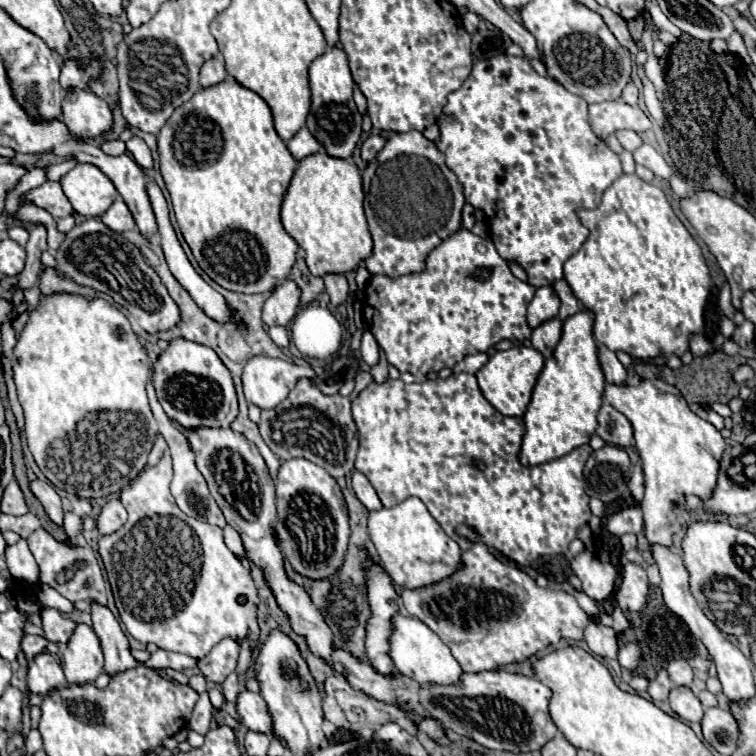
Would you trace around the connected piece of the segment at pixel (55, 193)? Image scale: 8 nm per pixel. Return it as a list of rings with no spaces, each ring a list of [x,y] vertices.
[[[46,181],[44,185],[40,185],[38,189],[32,189],[28,193],[24,193],[20,197],[20,203],[26,205],[26,203],[32,203],[36,207],[42,207],[46,209],[54,219],[58,217],[68,217],[72,215],[72,205],[70,201],[64,197],[62,189],[60,189],[60,183],[56,181]]]

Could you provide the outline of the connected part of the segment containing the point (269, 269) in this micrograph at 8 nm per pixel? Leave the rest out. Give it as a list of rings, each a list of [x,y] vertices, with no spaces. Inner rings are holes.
[[[228,75],[224,81],[220,81],[216,85],[200,89],[190,101],[182,103],[180,107],[174,109],[172,117],[164,123],[164,127],[158,133],[158,153],[160,153],[160,173],[162,173],[166,189],[170,193],[170,201],[174,207],[178,227],[180,227],[188,247],[192,249],[192,255],[198,261],[200,269],[212,281],[216,281],[220,287],[230,289],[230,291],[238,291],[238,293],[264,293],[264,291],[270,291],[276,285],[280,285],[280,281],[284,281],[288,277],[288,273],[296,261],[296,251],[298,251],[298,243],[284,231],[284,227],[280,223],[280,203],[284,199],[288,181],[296,169],[296,159],[292,157],[286,143],[278,137],[278,133],[274,129],[274,119],[272,119],[272,111],[270,111],[268,103],[260,95],[246,89],[234,77]]]

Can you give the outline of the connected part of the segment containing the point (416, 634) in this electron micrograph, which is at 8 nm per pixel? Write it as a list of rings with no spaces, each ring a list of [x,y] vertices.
[[[396,615],[394,619],[394,633],[390,637],[390,657],[396,665],[396,669],[418,683],[432,683],[432,685],[456,685],[462,677],[460,663],[448,653],[448,647],[432,633],[422,621],[416,621],[414,617]]]

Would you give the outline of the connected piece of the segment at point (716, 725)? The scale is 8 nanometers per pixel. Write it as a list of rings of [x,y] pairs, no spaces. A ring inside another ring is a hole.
[[[710,707],[702,719],[704,741],[722,755],[732,755],[738,747],[738,723],[730,711]]]

